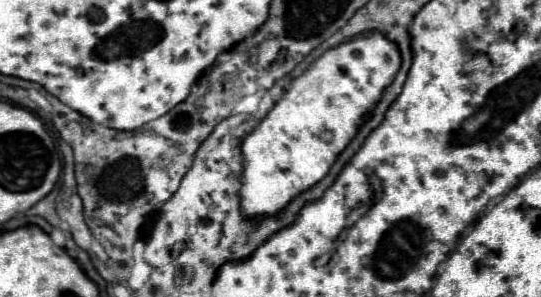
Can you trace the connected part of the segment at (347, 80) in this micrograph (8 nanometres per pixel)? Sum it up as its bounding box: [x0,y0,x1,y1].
[240,31,400,217]

